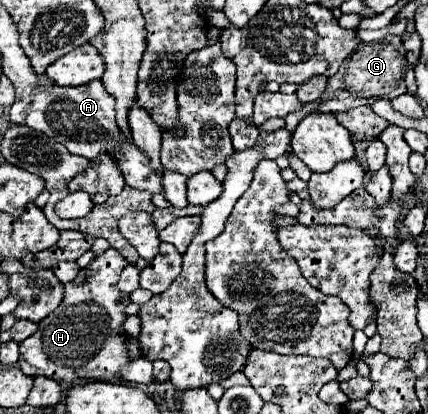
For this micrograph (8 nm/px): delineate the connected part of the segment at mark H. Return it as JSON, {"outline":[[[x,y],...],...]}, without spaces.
{"outline":[[[110,248],[108,252],[98,256],[88,268],[80,270],[76,280],[72,280],[72,284],[64,286],[64,300],[56,308],[56,312],[46,316],[38,324],[36,334],[20,344],[18,366],[26,376],[32,376],[32,378],[46,376],[46,378],[68,382],[68,384],[74,380],[112,380],[118,376],[120,368],[130,362],[126,352],[126,332],[122,328],[122,322],[126,318],[124,308],[130,304],[130,298],[128,294],[120,292],[116,286],[120,272],[124,270],[126,264],[128,262],[114,248]]]}

